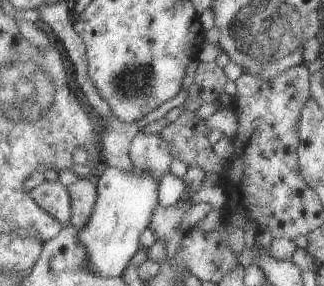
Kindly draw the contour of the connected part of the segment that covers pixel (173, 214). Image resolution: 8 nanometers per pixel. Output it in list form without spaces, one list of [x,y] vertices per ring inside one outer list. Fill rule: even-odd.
[[[188,200],[184,206],[158,206],[154,210],[152,222],[150,222],[151,229],[159,238],[166,242],[168,248],[168,257],[174,258],[180,250],[180,242],[185,236],[185,232],[181,231],[178,226],[182,222],[182,218],[186,216],[186,212],[192,208],[192,200]]]

